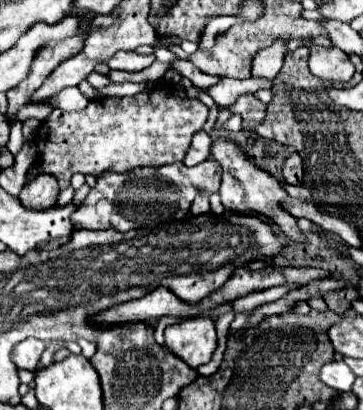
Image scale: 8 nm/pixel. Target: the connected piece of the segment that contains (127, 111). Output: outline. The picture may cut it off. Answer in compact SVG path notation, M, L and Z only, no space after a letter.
M157 87L149 93L139 93L130 97L113 97L108 101L91 100L83 109L83 113L64 114L63 110L55 108L44 121L48 128L42 128L42 124L38 128L37 136L40 140L44 137L44 141L37 141L39 161L33 169L27 171L27 181L35 179L39 173L47 173L59 181L61 189L67 189L75 173L91 173L99 177L105 171L125 173L133 167L161 167L167 163L179 163L185 159L193 135L203 129L207 113L209 109L199 99L181 99L167 87Z

